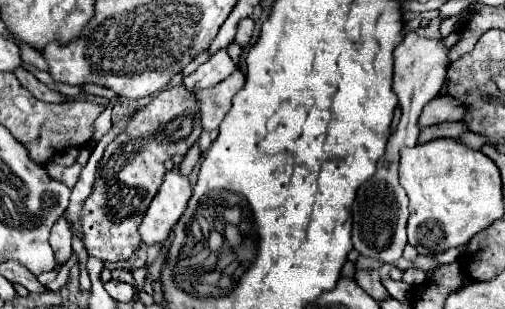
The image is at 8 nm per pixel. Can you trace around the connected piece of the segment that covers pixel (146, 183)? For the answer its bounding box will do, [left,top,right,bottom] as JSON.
[81,84,201,262]

